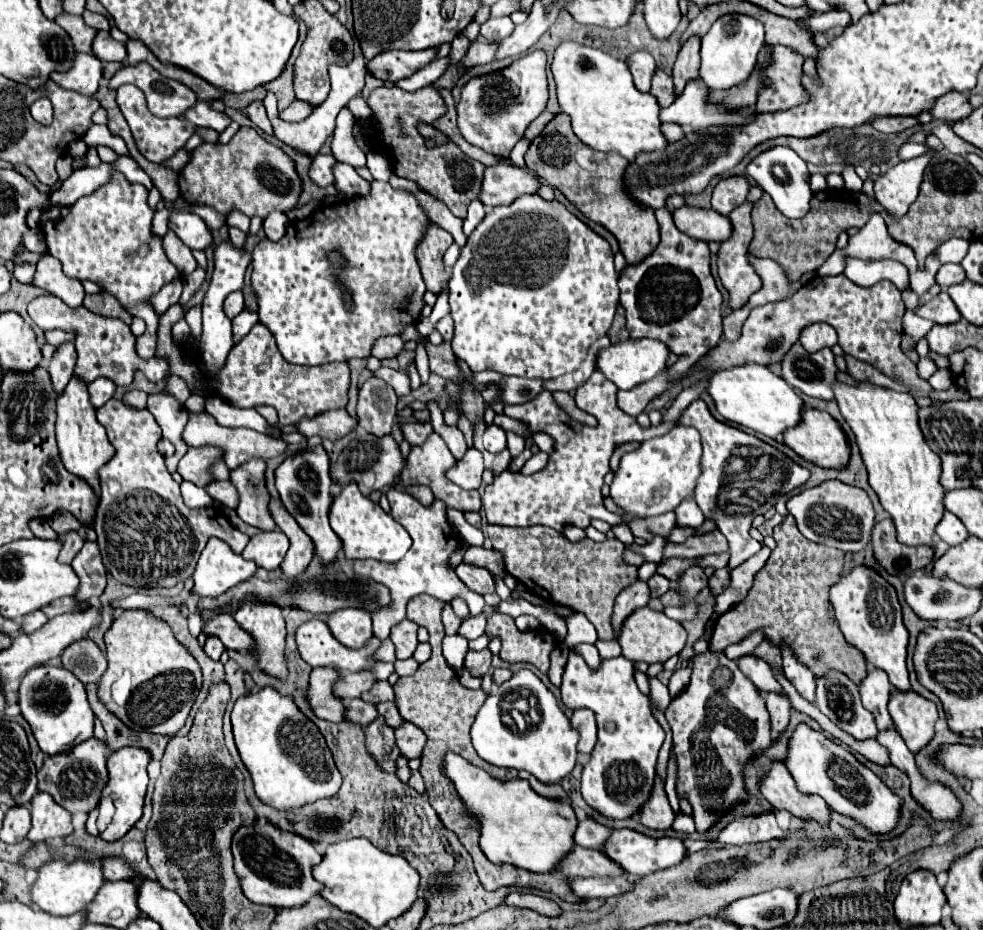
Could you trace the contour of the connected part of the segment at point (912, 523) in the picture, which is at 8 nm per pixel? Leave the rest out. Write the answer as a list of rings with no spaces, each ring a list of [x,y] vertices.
[[[859,382],[859,386],[835,384],[835,400],[843,418],[851,426],[861,458],[869,472],[869,486],[879,496],[881,506],[891,514],[897,540],[905,546],[935,546],[935,526],[945,514],[943,486],[939,484],[941,460],[927,446],[919,422],[919,406],[911,394],[901,394],[889,388],[875,386],[871,382]]]

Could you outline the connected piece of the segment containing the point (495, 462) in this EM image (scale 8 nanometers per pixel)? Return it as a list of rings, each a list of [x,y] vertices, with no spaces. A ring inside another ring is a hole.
[[[503,450],[499,454],[491,454],[491,452],[483,452],[483,458],[485,458],[485,468],[493,470],[493,474],[501,474],[503,470],[507,470],[509,466],[509,460],[511,460],[511,454],[509,450]]]

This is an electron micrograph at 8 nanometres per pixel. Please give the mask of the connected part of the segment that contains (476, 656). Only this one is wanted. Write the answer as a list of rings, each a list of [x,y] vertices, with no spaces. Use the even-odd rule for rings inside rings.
[[[485,648],[481,652],[467,652],[465,656],[465,668],[477,676],[477,678],[483,678],[489,668],[491,668],[491,652]]]

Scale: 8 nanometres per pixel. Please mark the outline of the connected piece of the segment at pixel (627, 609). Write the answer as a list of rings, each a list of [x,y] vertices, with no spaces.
[[[637,580],[635,584],[631,584],[629,588],[625,588],[619,594],[619,598],[615,600],[613,616],[611,616],[611,626],[613,626],[617,638],[619,638],[619,628],[623,626],[623,620],[627,620],[627,616],[631,616],[631,612],[647,606],[647,602],[649,602],[649,586],[641,580]]]

